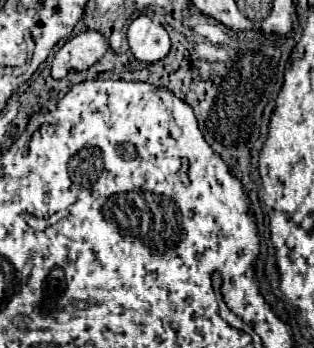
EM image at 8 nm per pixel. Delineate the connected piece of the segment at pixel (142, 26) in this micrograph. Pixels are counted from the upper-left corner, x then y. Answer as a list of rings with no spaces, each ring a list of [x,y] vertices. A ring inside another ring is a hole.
[[[140,15],[130,23],[128,43],[134,57],[144,63],[156,63],[170,51],[168,31],[158,21],[152,21],[148,15]]]

